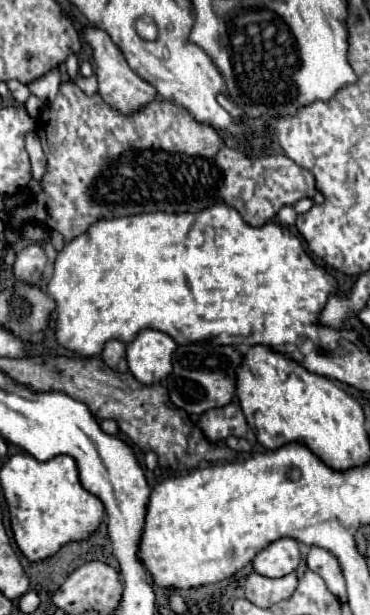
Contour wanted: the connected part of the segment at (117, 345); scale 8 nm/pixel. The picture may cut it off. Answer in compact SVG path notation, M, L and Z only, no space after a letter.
M108 340L104 350L102 350L102 360L110 366L110 368L116 368L118 372L126 372L128 366L126 366L126 360L124 360L124 348L126 344L120 342L120 340Z

